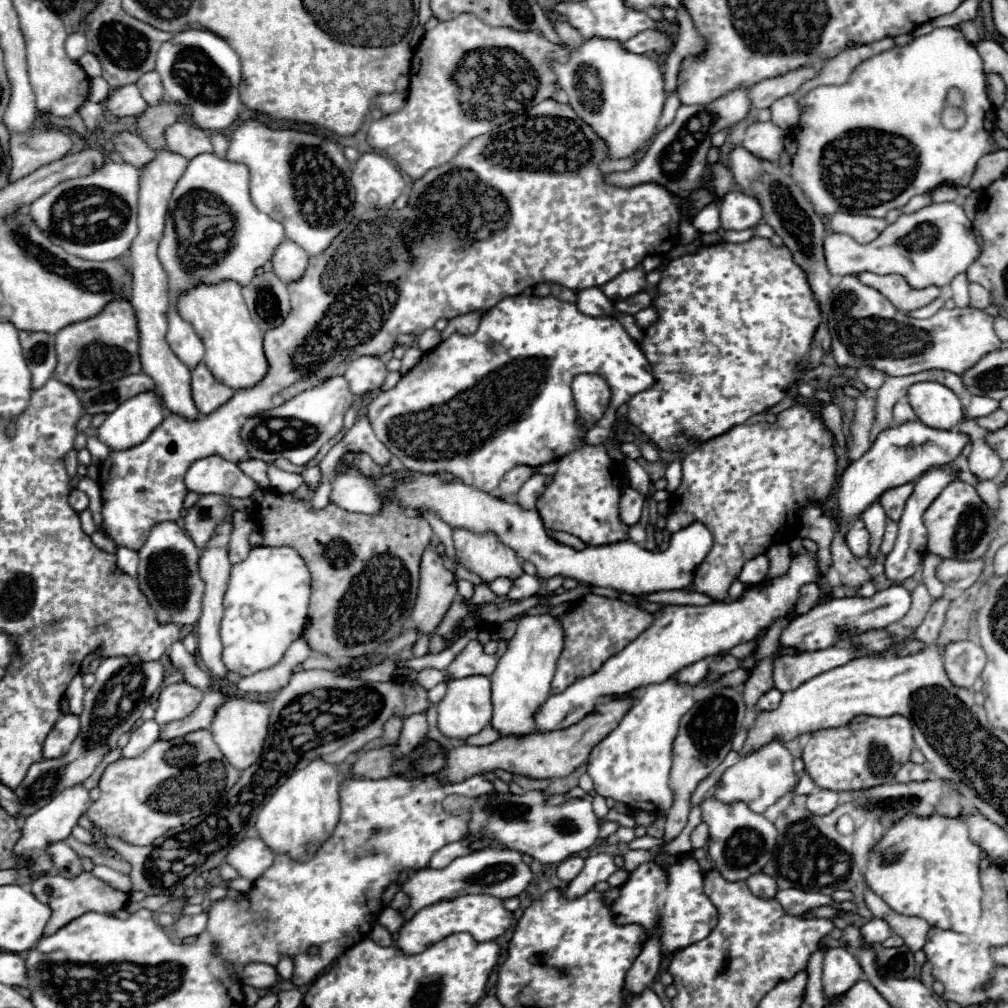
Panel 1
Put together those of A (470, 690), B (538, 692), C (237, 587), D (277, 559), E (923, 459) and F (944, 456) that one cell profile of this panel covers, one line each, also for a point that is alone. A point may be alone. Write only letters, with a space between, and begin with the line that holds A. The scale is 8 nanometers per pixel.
A
B
C D
E F

